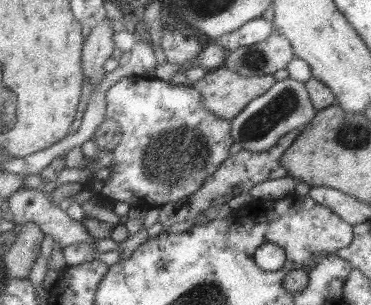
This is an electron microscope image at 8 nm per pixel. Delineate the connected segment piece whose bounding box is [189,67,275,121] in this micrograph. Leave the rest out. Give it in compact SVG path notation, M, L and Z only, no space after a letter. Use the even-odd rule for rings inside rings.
M217 67L206 71L201 80L189 86L201 95L202 107L217 118L231 120L253 98L265 94L275 84L272 75L245 77Z

